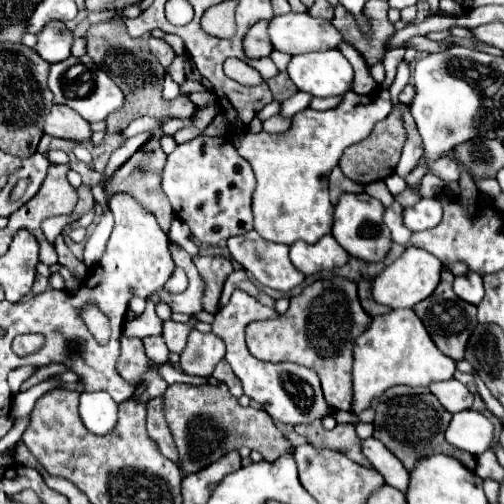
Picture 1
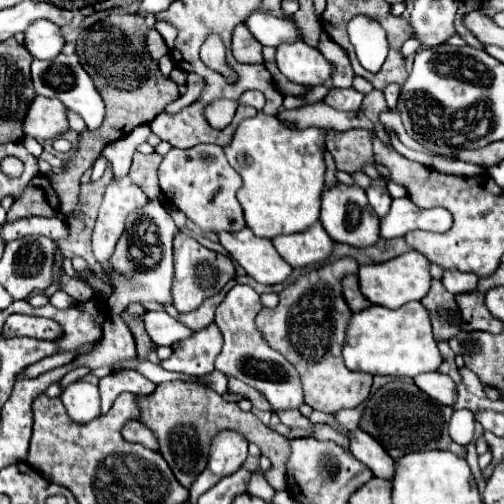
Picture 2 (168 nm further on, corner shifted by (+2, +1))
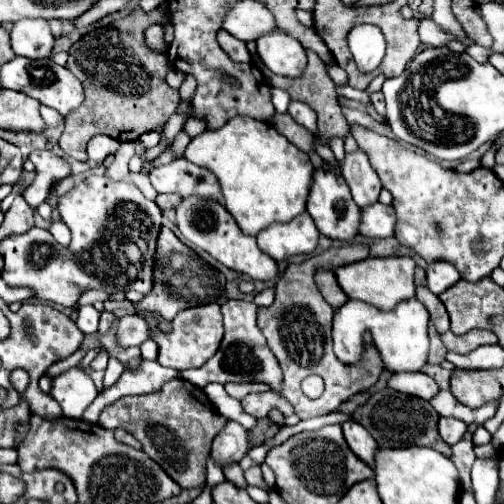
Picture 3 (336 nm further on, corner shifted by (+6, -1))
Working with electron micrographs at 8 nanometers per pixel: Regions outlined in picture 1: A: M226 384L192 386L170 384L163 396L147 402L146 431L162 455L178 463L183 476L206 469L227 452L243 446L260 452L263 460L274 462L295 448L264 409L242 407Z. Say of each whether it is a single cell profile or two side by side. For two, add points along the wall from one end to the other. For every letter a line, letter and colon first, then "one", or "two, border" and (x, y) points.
A: two, border (162, 397), (163, 415), (178, 454), (178, 463)

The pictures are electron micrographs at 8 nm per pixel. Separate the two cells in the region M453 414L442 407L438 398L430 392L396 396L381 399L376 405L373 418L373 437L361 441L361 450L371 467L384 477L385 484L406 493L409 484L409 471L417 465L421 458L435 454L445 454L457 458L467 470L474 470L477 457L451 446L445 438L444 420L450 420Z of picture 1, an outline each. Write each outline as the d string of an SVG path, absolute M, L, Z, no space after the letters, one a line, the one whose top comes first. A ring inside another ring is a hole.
M430 392L381 399L376 405L373 418L373 437L382 442L382 445L386 446L386 449L402 462L407 471L413 470L421 458L438 453L457 458L467 470L473 471L477 464L477 457L470 452L451 446L445 438L444 420L450 420L452 417L453 414L442 407L438 398Z
M374 437L361 441L361 450L371 467L384 477L385 484L406 493L409 484L409 471L404 469L402 462Z

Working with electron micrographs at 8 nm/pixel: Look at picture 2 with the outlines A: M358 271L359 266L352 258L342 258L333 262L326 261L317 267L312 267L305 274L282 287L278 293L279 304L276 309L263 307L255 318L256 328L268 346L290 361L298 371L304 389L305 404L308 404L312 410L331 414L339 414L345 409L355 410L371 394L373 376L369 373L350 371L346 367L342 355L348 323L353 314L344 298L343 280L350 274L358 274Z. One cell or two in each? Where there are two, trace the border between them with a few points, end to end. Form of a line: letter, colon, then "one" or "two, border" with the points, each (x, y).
A: one

